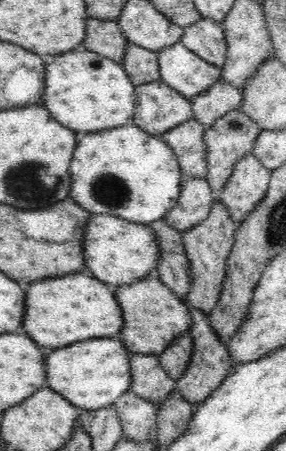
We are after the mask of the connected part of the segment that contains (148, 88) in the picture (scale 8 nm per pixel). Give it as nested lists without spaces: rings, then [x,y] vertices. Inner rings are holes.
[[[161,80],[136,86],[133,123],[157,136],[195,118],[192,103]]]

